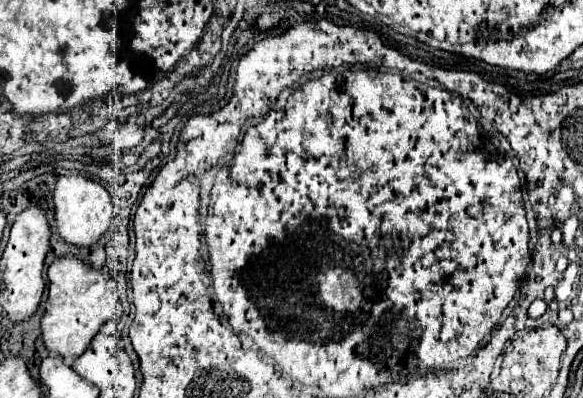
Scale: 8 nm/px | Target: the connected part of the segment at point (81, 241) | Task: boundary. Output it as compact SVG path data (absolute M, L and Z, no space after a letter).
M63 175L57 181L55 193L55 227L63 241L69 241L79 247L91 247L107 231L113 219L113 205L109 191L95 179L83 175Z

